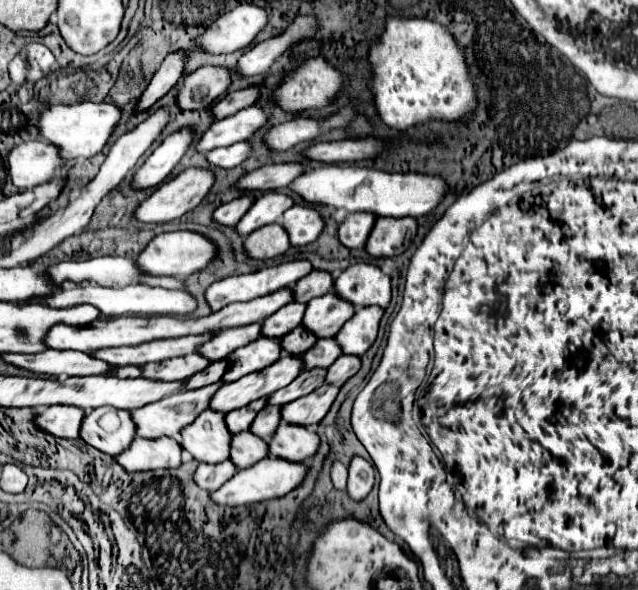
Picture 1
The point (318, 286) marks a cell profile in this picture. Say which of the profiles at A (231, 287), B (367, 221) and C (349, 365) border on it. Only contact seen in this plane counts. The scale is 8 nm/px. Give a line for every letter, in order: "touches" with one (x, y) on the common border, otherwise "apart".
A: touches (301, 278)
B: apart
C: apart

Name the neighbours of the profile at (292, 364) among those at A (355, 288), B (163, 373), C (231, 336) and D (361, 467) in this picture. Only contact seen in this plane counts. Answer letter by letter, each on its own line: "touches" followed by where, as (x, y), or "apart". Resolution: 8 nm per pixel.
A: apart
B: apart
C: apart
D: apart

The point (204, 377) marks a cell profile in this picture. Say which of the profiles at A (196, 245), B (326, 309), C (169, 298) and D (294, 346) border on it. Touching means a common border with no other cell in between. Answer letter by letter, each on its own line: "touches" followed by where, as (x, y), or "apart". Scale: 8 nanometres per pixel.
A: apart
B: apart
C: apart
D: apart

